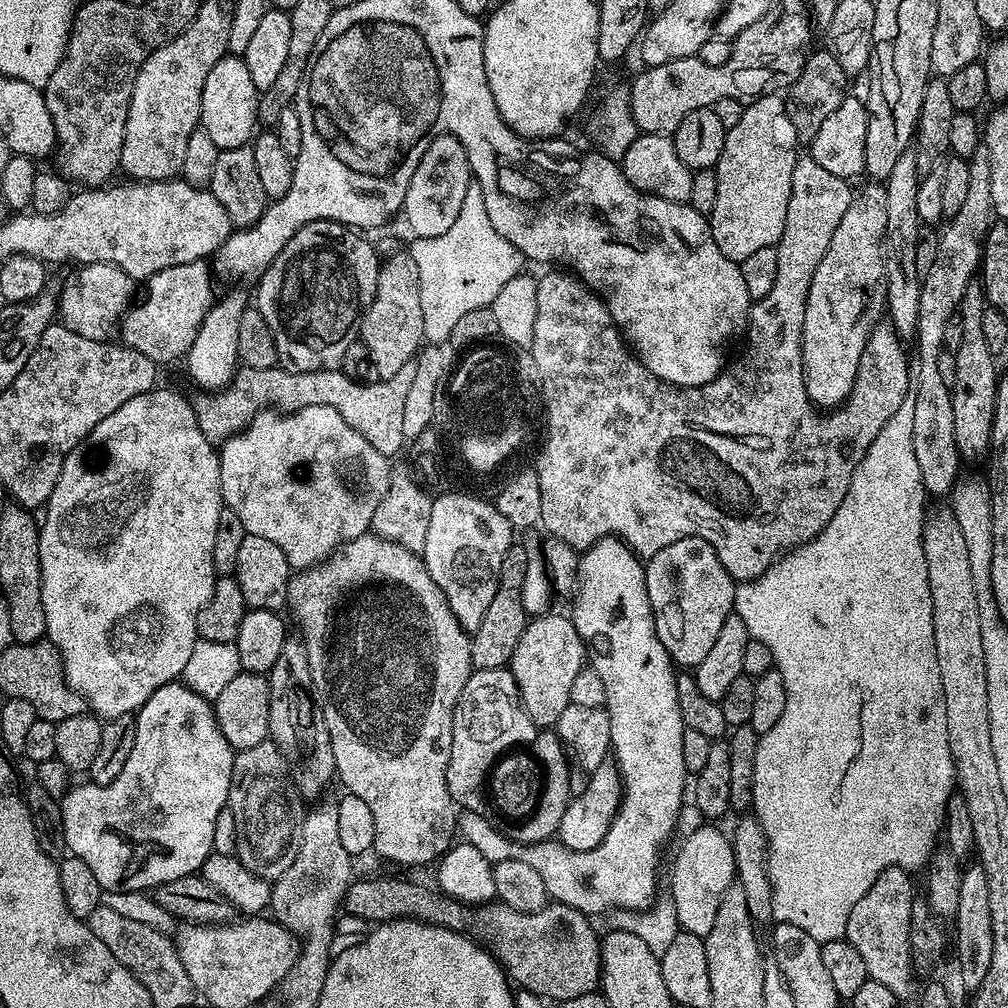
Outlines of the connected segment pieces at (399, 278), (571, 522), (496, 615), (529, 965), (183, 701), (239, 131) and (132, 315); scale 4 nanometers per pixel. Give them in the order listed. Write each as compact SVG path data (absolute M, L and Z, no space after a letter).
M393 251L381 263L380 273L374 281L371 292L372 301L369 304L367 301L366 307L363 309L362 319L358 325L358 336L366 346L368 359L374 372L376 372L375 375L380 378L387 378L398 374L398 370L409 367L425 343L424 331L422 330L422 294L418 286L418 266L414 266L412 255L407 251Z
M811 158L797 159L794 166L794 178L790 186L790 206L786 206L786 226L779 244L775 247L778 254L778 278L774 282L774 290L770 290L766 298L755 301L751 305L746 321L748 345L744 348L744 368L729 367L715 380L710 381L709 384L703 384L700 388L680 388L676 384L667 384L654 374L650 374L650 370L644 368L639 359L630 351L629 345L622 339L621 329L612 323L608 305L592 289L581 282L579 276L569 274L567 271L564 273L548 270L545 271L548 273L544 277L541 275L537 279L538 318L534 318L534 342L530 353L535 365L538 366L541 379L541 388L538 392L543 397L542 420L548 423L548 433L544 436L544 449L541 450L540 457L534 461L534 467L538 474L538 486L542 486L540 524L548 531L549 537L566 542L571 548L583 550L603 536L615 533L636 553L637 557L647 558L658 554L662 546L670 546L670 542L678 542L687 536L697 536L710 542L710 546L714 546L722 566L726 566L732 579L743 582L759 576L773 560L785 551L786 546L801 538L811 537L824 527L824 523L832 517L834 510L838 510L850 486L854 470L862 462L874 438L878 438L878 430L882 430L882 426L890 422L894 410L898 410L898 406L902 406L902 402L909 399L910 396L908 356L904 353L903 346L900 345L903 343L901 337L896 335L896 329L884 323L885 325L880 324L877 328L875 325L869 331L852 393L838 410L821 414L808 398L808 386L804 382L804 359L802 358L802 326L806 318L806 298L810 290L810 282L814 278L814 270L818 270L820 254L826 250L826 246L830 246L830 238L834 238L834 230L838 230L838 222L842 222L842 214L850 210L854 199L854 188L852 187L849 181L828 173L824 167L818 166L818 162L814 162Z
M513 546L506 550L506 558L502 558L502 570L500 571L500 588L494 594L494 602L486 610L486 618L478 626L478 630L471 633L472 637L472 667L482 670L494 670L495 668L508 668L512 663L512 655L522 638L522 630L526 630L530 619L528 612L522 606L520 597L520 583L524 577L524 554L519 547Z
M489 902L477 907L473 912L476 912L472 916L473 922L480 927L482 935L488 936L487 947L500 961L505 973L517 985L520 983L524 987L525 993L545 996L549 1001L552 999L553 1002L559 1002L578 998L582 994L590 994L599 989L601 937L596 936L595 930L592 929L593 921L583 912L555 902L545 904L544 908L537 912L519 912L505 904Z
M173 682L154 690L154 694L150 694L150 698L146 698L146 702L140 707L140 711L135 713L135 717L134 746L130 746L130 758L126 758L122 770L114 778L114 782L109 784L77 783L68 789L68 793L60 801L62 826L66 830L66 846L69 853L82 858L82 862L86 862L86 866L90 866L94 878L98 878L98 886L105 892L147 893L149 890L155 890L159 884L174 882L174 878L197 875L200 867L206 862L206 858L213 853L214 822L218 822L218 814L227 805L228 795L230 794L234 749L230 746L230 742L226 742L226 738L216 721L216 709L209 701L203 700L198 694L194 694L194 690L190 690L182 682Z
M229 54L222 57L214 62L210 74L206 74L206 86L202 86L199 127L204 128L214 146L222 150L251 145L258 132L261 95L250 78L250 70L246 70L243 56Z
M203 260L170 266L148 277L144 297L141 300L139 297L129 307L118 325L118 336L124 347L146 354L146 358L153 360L157 366L172 364L175 360L183 361L198 334L198 326L202 326L202 318L206 318L212 309L212 284L212 269Z

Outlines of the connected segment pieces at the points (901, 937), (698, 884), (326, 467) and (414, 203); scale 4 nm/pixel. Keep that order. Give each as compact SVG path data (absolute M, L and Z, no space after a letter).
M895 866L882 870L870 890L858 898L846 922L847 942L858 950L862 962L866 962L869 980L882 982L882 986L889 988L901 1002L907 1001L907 996L912 991L913 995L918 988L910 946L910 906L914 893L912 880L908 876L911 875L905 869Z
M701 823L694 834L683 837L680 849L672 860L672 889L670 895L674 902L676 917L681 929L695 936L706 937L714 926L718 915L718 905L722 903L722 894L733 887L736 877L736 863L732 841L727 831L711 828L711 823Z
M306 406L289 412L261 410L248 421L243 430L235 432L231 438L219 445L218 455L220 457L220 489L224 499L224 507L234 510L234 514L238 514L247 535L267 538L269 542L274 542L274 546L278 546L278 550L282 550L282 554L286 554L289 565L300 570L321 563L345 538L359 536L369 531L376 519L376 512L380 509L380 499L383 498L390 479L389 457L374 450L374 446L370 446L370 442L366 442L366 438L362 438L362 434L358 434L358 430L354 430L345 422L342 414L338 414L338 410L328 406Z
M447 134L436 136L434 142L426 146L426 154L422 154L418 170L414 170L410 186L406 186L402 217L412 227L411 235L446 234L446 230L454 226L454 218L458 218L458 210L462 210L462 198L466 198L466 190L473 182L472 165L468 162L468 155L460 139Z

